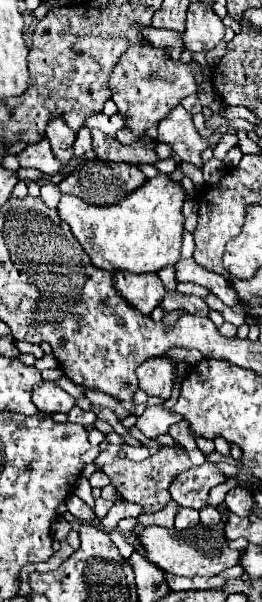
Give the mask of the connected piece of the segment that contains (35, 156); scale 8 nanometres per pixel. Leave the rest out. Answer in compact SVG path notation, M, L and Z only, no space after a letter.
M44 137L44 141L28 145L24 151L20 151L18 159L20 159L20 167L34 167L46 175L56 175L56 173L60 173L60 167L62 167L62 161L58 161L58 157L54 157L46 137Z

